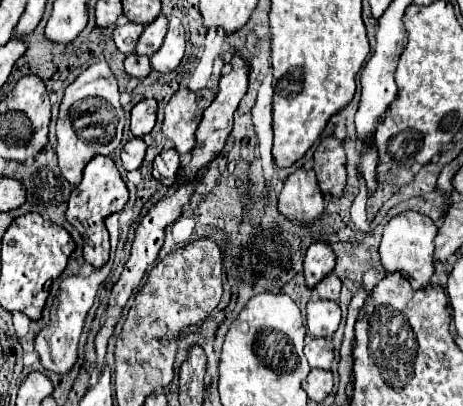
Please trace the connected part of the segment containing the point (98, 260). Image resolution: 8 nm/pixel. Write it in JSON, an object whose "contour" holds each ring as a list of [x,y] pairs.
{"contour":[[[95,155],[89,165],[83,171],[81,183],[71,191],[69,207],[67,207],[67,221],[77,227],[77,231],[83,237],[83,257],[89,261],[93,267],[103,267],[109,259],[109,233],[105,229],[103,219],[109,213],[121,211],[127,203],[127,187],[117,171],[117,165],[111,157],[105,155]]]}

